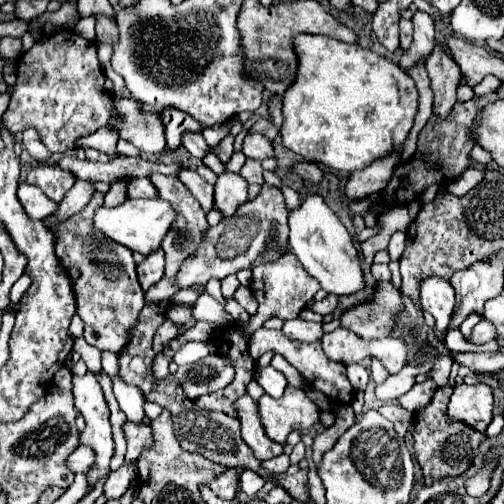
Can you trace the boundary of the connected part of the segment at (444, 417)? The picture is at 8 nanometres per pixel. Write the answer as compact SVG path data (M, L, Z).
M442 386L434 392L434 400L416 412L414 422L414 450L416 460L422 466L426 484L434 484L436 480L448 478L448 476L460 476L472 466L474 454L478 454L480 440L484 440L486 432L474 432L474 428L468 428L468 424L460 424L458 420L452 420L448 416L448 400L452 396L454 386Z

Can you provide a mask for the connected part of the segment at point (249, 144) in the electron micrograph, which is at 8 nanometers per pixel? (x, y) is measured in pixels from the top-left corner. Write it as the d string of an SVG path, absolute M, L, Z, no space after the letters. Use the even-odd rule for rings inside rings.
M248 134L244 138L244 148L242 152L248 156L248 158L254 158L254 160L264 160L264 158L272 158L274 156L274 146L272 142L262 136L262 134Z

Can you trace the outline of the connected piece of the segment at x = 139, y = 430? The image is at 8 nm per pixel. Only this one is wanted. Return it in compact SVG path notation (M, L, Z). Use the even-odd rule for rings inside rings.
M128 422L124 426L124 430L126 430L126 438L128 438L128 459L124 459L124 462L136 465L140 452L144 452L144 448L152 446L152 426L148 422L144 422L140 426Z

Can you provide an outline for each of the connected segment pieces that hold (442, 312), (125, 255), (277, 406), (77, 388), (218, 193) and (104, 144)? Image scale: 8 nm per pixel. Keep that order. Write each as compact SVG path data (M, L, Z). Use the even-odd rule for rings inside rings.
M430 276L420 284L420 300L422 300L422 308L436 318L438 332L446 334L448 324L452 320L452 308L454 308L452 284L438 276Z
M96 192L90 204L86 204L76 216L62 220L52 226L50 232L54 236L54 250L60 260L60 266L68 274L72 282L78 280L76 306L78 316L84 320L84 340L98 350L120 352L126 346L128 330L134 326L138 312L144 306L144 290L136 278L136 262L132 258L132 250L108 240L108 236L100 236L96 228L92 228L92 214L96 208L104 206L104 194ZM112 260L120 260L120 266Z
M288 386L284 396L278 400L264 394L258 400L258 406L268 438L278 444L286 444L292 430L308 430L320 422L318 406L300 388Z
M88 372L88 374L84 374L84 376L74 376L72 378L72 384L74 384L74 406L76 406L76 410L84 416L84 420L86 420L86 430L84 430L84 434L80 436L80 442L82 444L86 444L86 446L90 446L94 452L96 452L96 460L94 460L94 464L90 466L90 470L86 472L86 476L88 476L88 486L90 486L90 490L98 484L98 480L100 478L106 478L108 474L110 474L110 458L112 458L112 454L114 454L114 440L112 440L112 430L110 430L110 422L108 422L108 418L110 418L110 410L108 410L108 404L106 404L106 400L104 400L104 394L102 394L102 388L100 388L100 384L98 384L98 380Z
M224 172L214 184L214 202L224 216L232 216L248 200L248 182L240 174Z
M102 128L86 138L80 138L76 140L76 148L96 148L108 156L116 156L116 142L118 142L118 132L114 128Z

